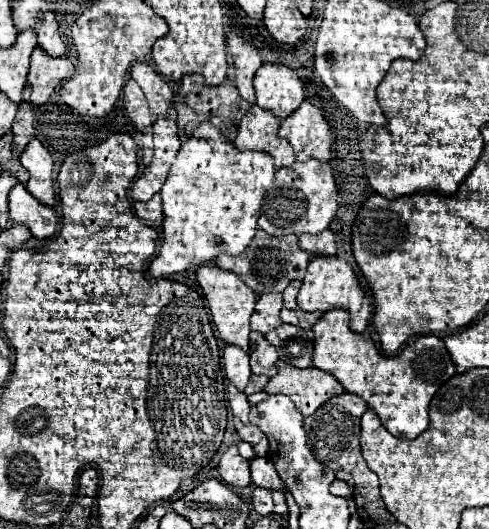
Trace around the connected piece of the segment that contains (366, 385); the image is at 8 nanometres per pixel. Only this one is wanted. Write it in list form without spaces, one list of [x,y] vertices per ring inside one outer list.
[[[342,308],[324,312],[312,330],[312,366],[332,374],[346,388],[346,392],[364,398],[392,434],[402,438],[416,438],[430,426],[430,400],[436,390],[456,374],[450,352],[446,352],[442,338],[424,334],[420,336],[420,342],[408,344],[400,354],[386,356],[370,338],[350,330],[350,312]]]

